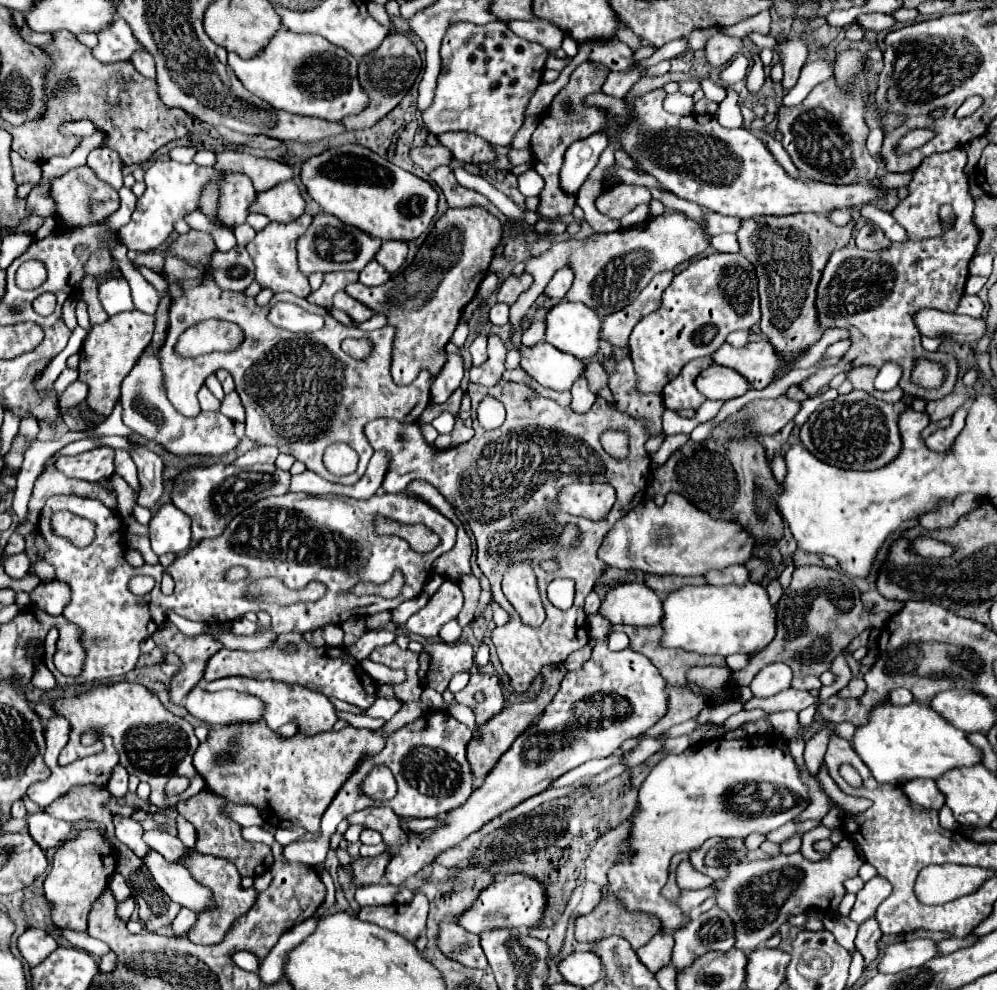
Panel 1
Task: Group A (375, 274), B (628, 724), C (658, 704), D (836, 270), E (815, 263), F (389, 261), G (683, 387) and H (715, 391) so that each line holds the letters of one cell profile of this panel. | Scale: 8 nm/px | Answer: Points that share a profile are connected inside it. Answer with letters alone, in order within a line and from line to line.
A
B C
D
E
F
G
H

